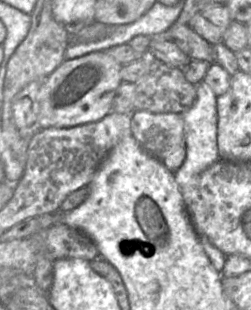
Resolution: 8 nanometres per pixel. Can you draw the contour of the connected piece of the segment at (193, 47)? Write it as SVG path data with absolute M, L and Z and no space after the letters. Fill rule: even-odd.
M171 25L171 41L190 59L214 63L212 45L198 35L188 25Z

